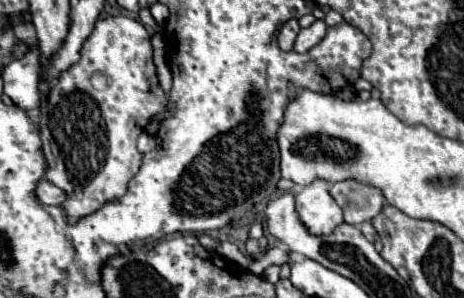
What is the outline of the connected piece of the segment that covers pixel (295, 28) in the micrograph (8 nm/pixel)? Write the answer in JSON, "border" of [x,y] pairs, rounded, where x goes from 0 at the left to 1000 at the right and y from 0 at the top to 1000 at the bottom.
{"border":[[[623,64],[606,97],[601,97],[601,117],[597,117],[597,138],[601,138],[601,158],[610,171],[627,171],[631,164],[631,138],[644,111],[644,70],[640,64]]]}

